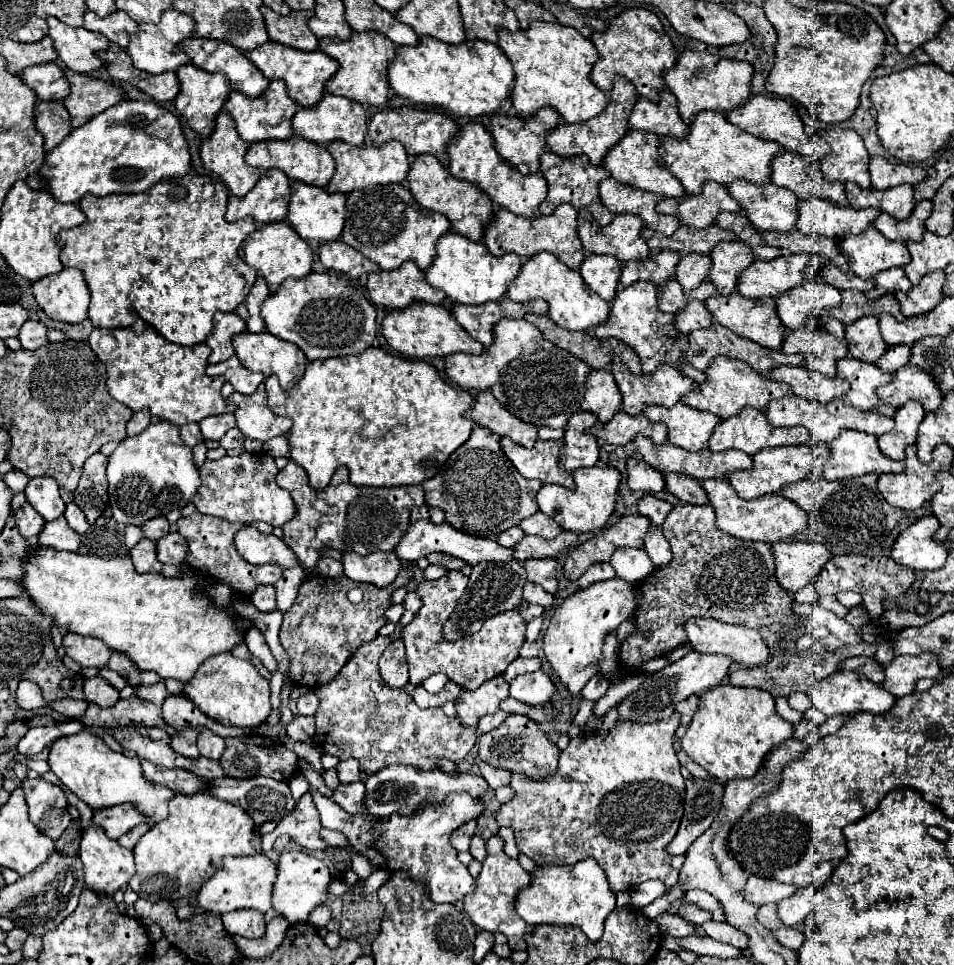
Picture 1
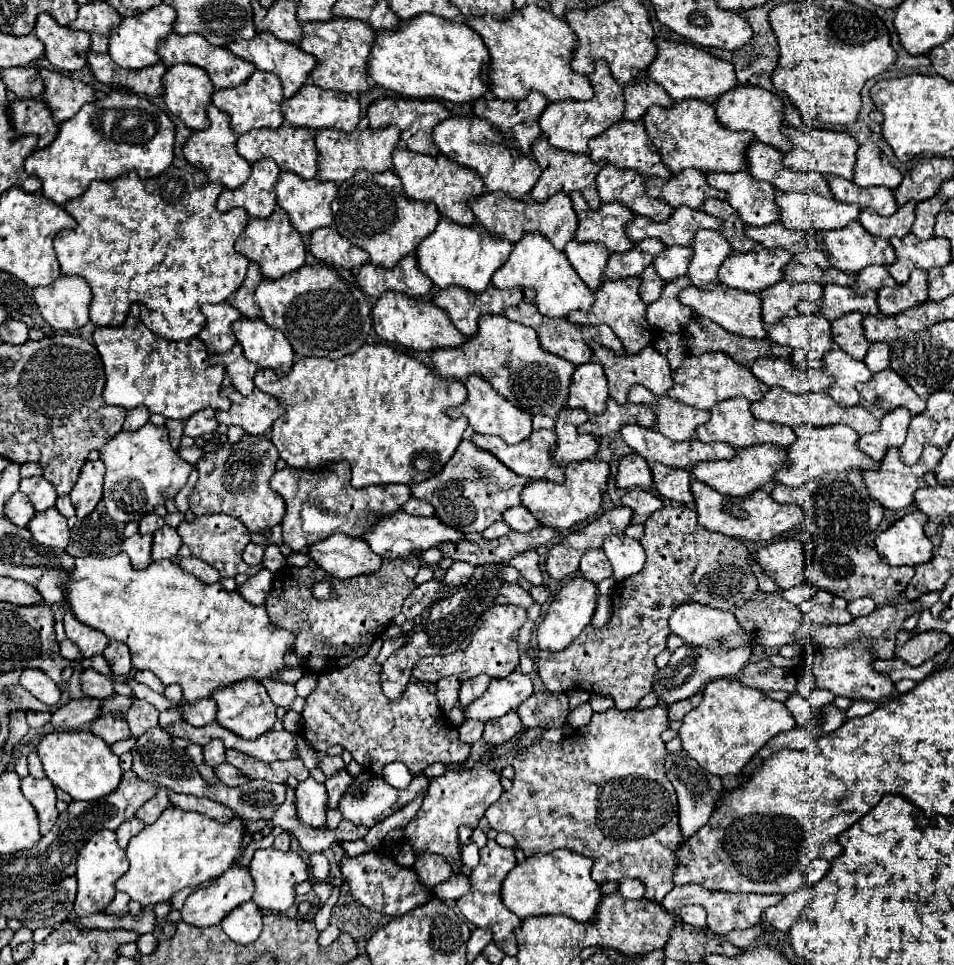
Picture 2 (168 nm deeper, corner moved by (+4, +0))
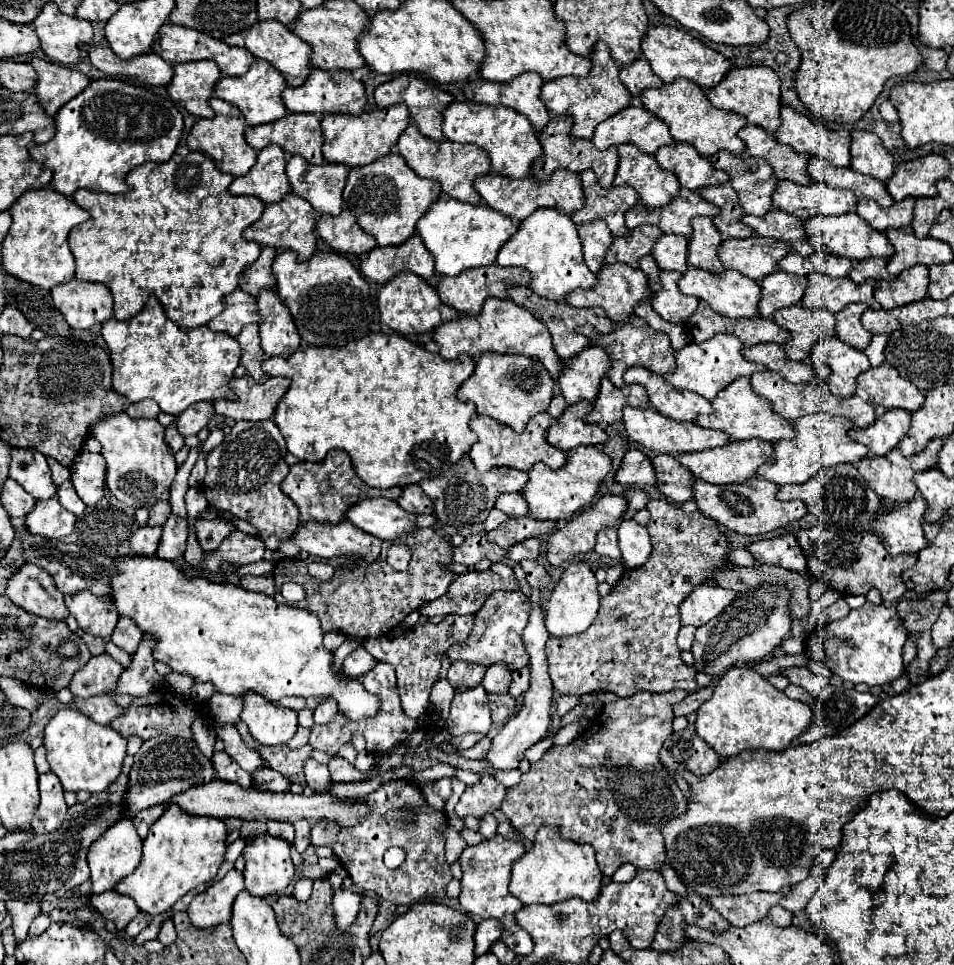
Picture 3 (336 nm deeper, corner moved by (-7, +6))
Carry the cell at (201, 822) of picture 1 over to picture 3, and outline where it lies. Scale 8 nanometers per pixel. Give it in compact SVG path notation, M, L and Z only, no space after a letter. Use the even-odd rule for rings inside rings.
M171 805L151 827L143 839L143 857L135 873L115 885L115 891L135 899L137 907L149 915L165 913L191 889L211 881L225 859L227 829L219 819L195 817L183 813L179 805Z

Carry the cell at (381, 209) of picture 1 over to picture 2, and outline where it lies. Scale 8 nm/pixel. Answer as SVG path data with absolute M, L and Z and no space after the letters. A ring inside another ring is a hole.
M358 171L350 181L344 181L338 187L338 195L332 201L332 213L338 233L352 245L366 249L370 261L380 267L392 267L402 257L412 255L418 243L424 241L440 221L440 213L434 203L414 201L404 195L402 183L394 171Z

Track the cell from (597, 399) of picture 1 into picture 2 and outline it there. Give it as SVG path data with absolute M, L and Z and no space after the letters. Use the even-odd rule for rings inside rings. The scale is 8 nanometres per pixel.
M590 361L580 367L576 367L572 385L570 385L570 397L568 407L580 407L590 415L604 413L606 401L608 401L608 385L604 377L604 369Z

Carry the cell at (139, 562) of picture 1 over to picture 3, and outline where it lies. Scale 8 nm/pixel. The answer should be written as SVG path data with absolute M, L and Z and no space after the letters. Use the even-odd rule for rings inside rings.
M139 527L131 537L131 549L137 555L153 557L161 539L161 527Z

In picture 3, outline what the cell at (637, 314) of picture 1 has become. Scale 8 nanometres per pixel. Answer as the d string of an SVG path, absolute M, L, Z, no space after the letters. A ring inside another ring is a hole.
M613 263L601 267L601 271L597 273L597 283L595 287L591 287L591 291L573 291L565 301L573 307L601 307L605 309L607 317L613 319L613 323L621 323L629 319L633 307L645 297L651 297L651 289L647 289L647 275L641 269L633 269L625 263Z

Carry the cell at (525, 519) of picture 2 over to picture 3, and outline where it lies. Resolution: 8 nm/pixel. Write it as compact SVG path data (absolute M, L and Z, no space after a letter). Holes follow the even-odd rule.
M507 493L507 495L499 495L499 499L495 501L495 507L505 511L509 517L523 517L529 515L527 511L527 503L519 493Z

